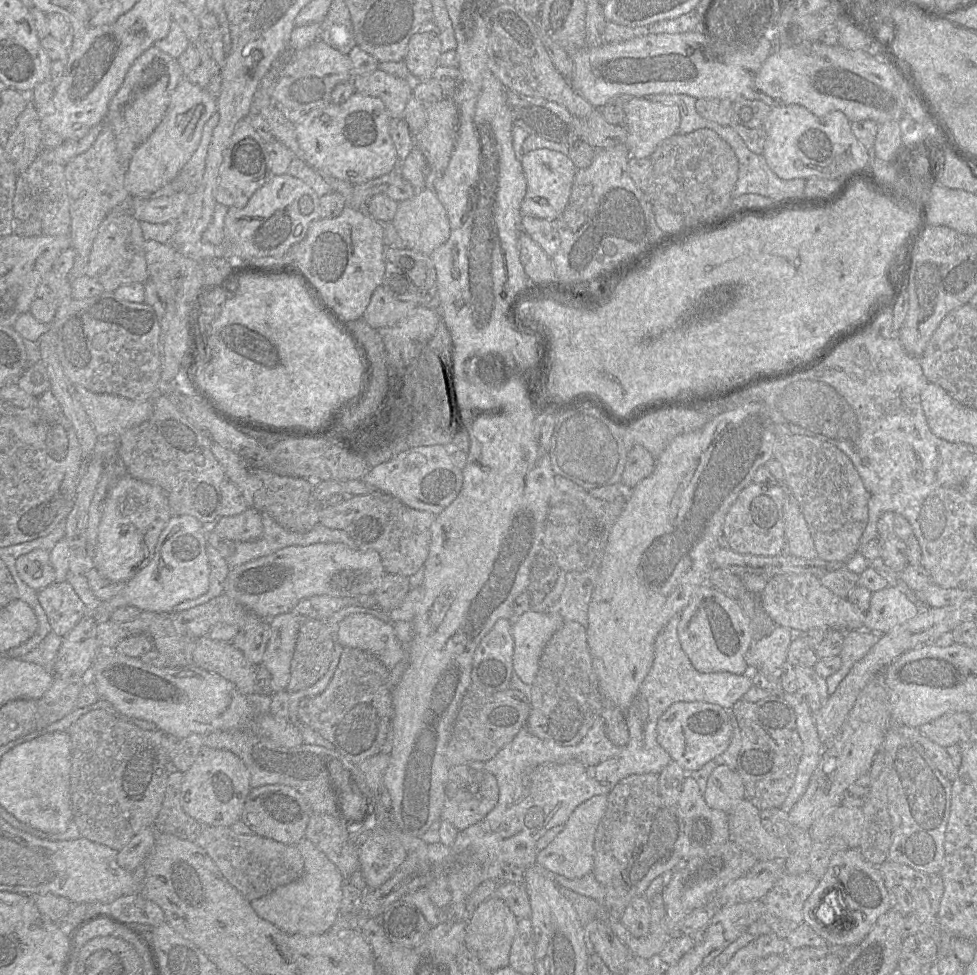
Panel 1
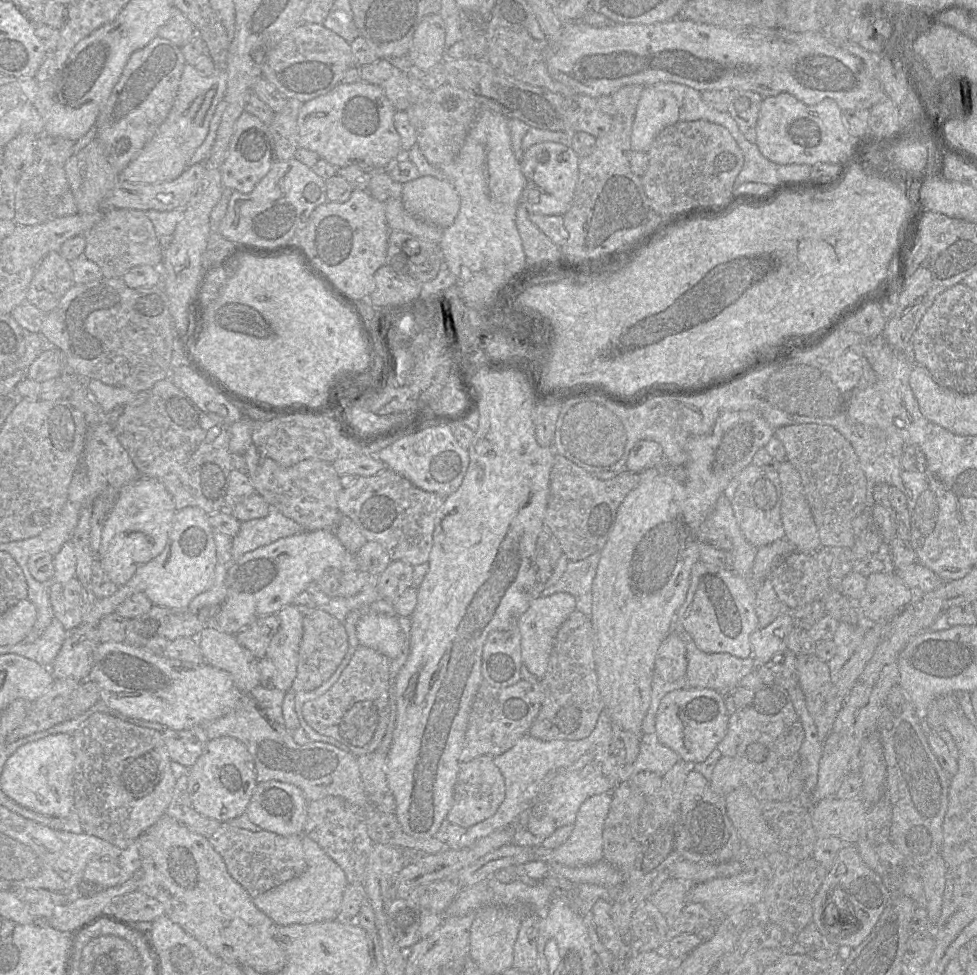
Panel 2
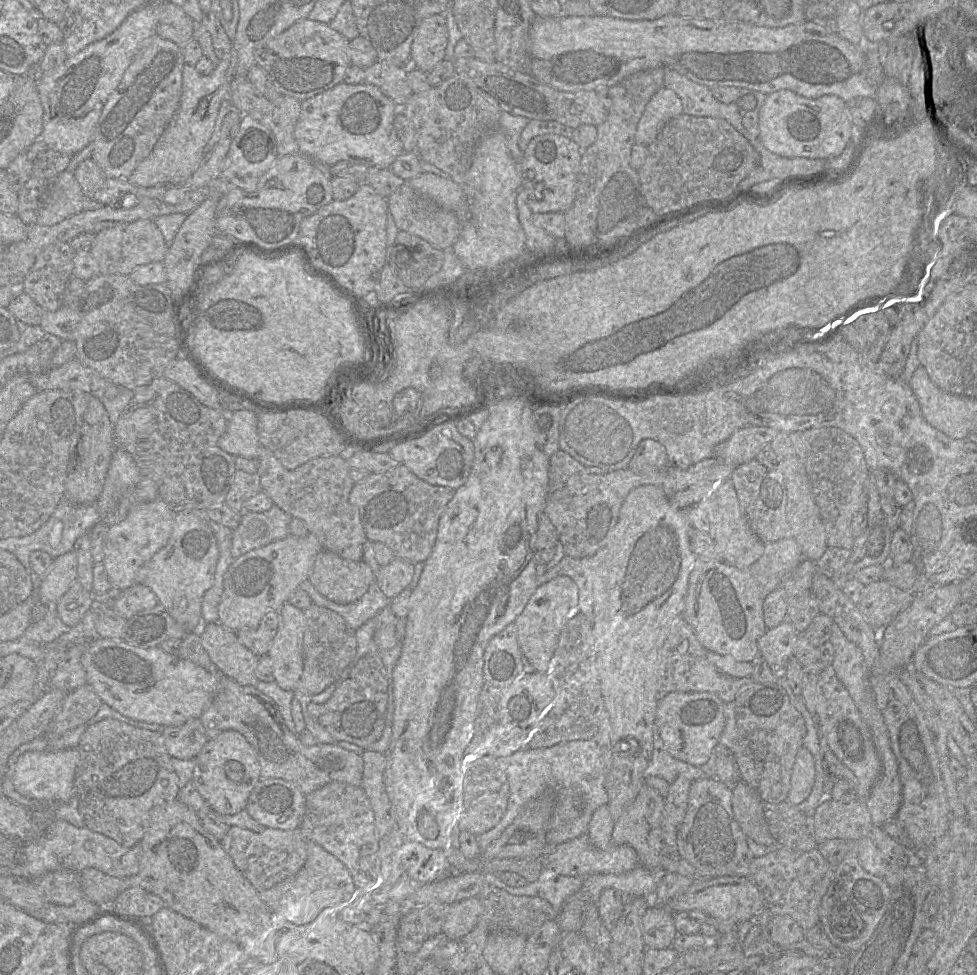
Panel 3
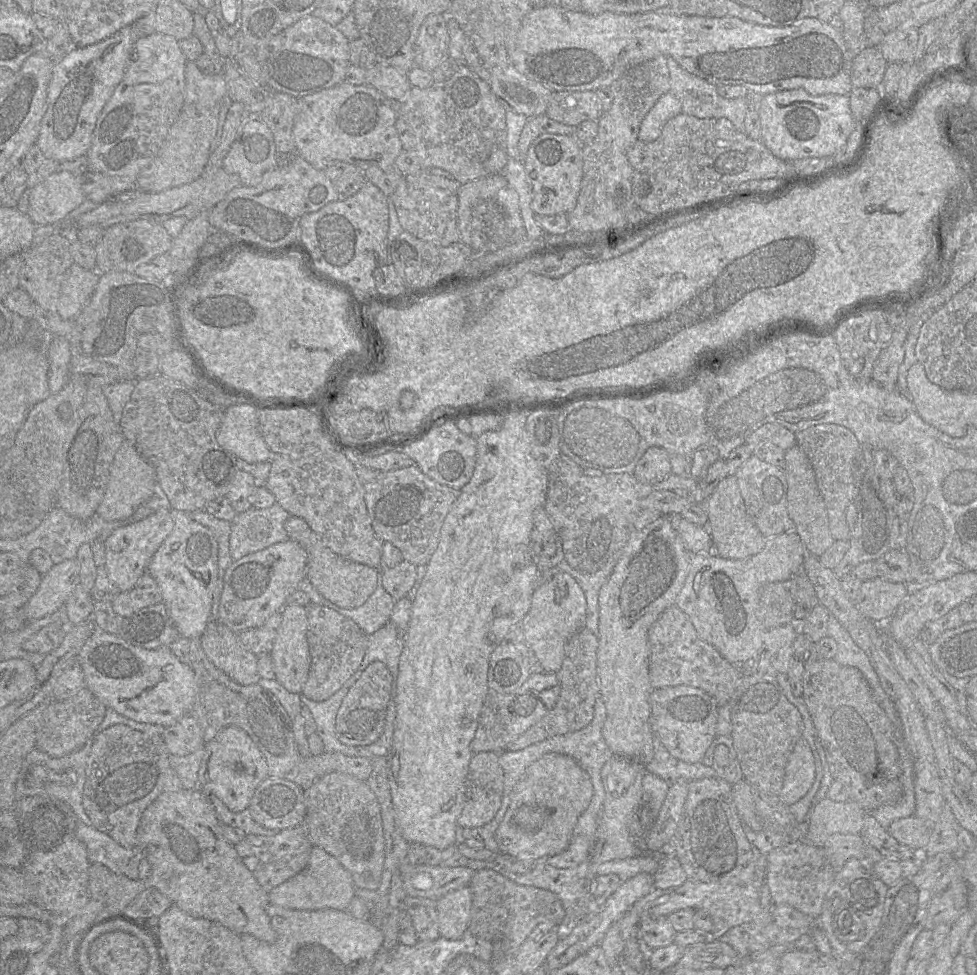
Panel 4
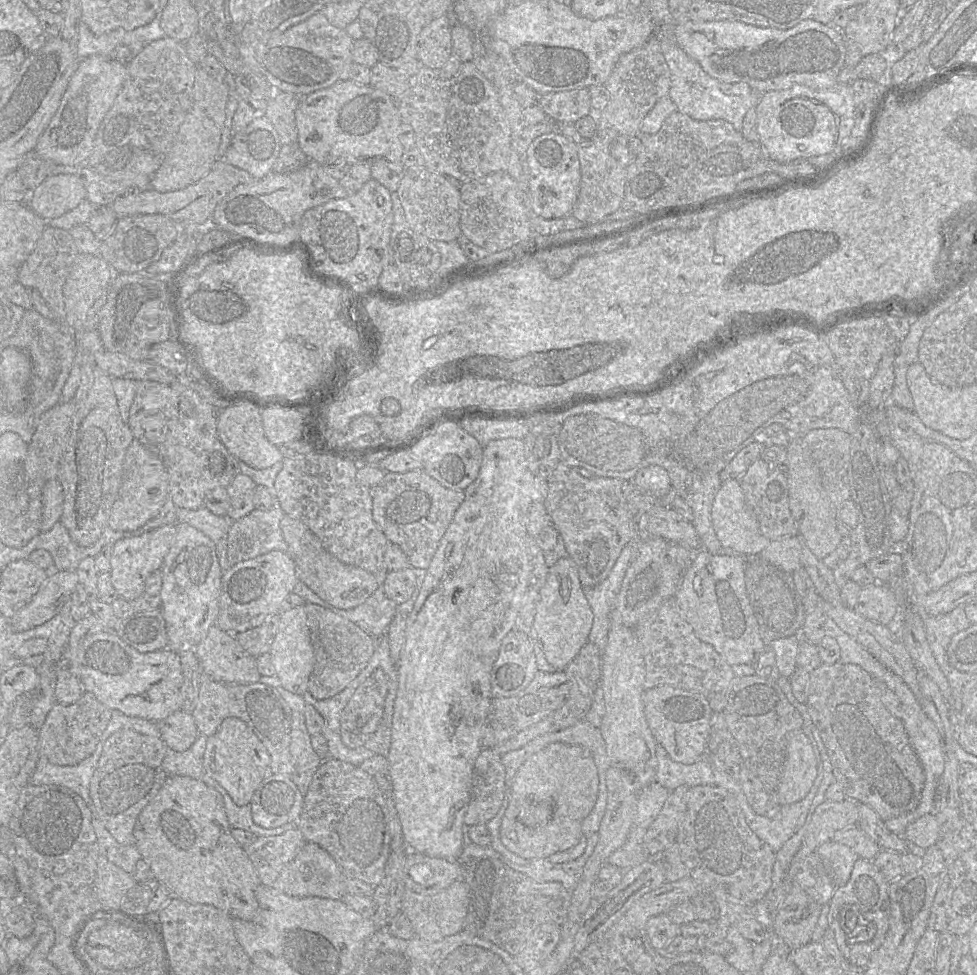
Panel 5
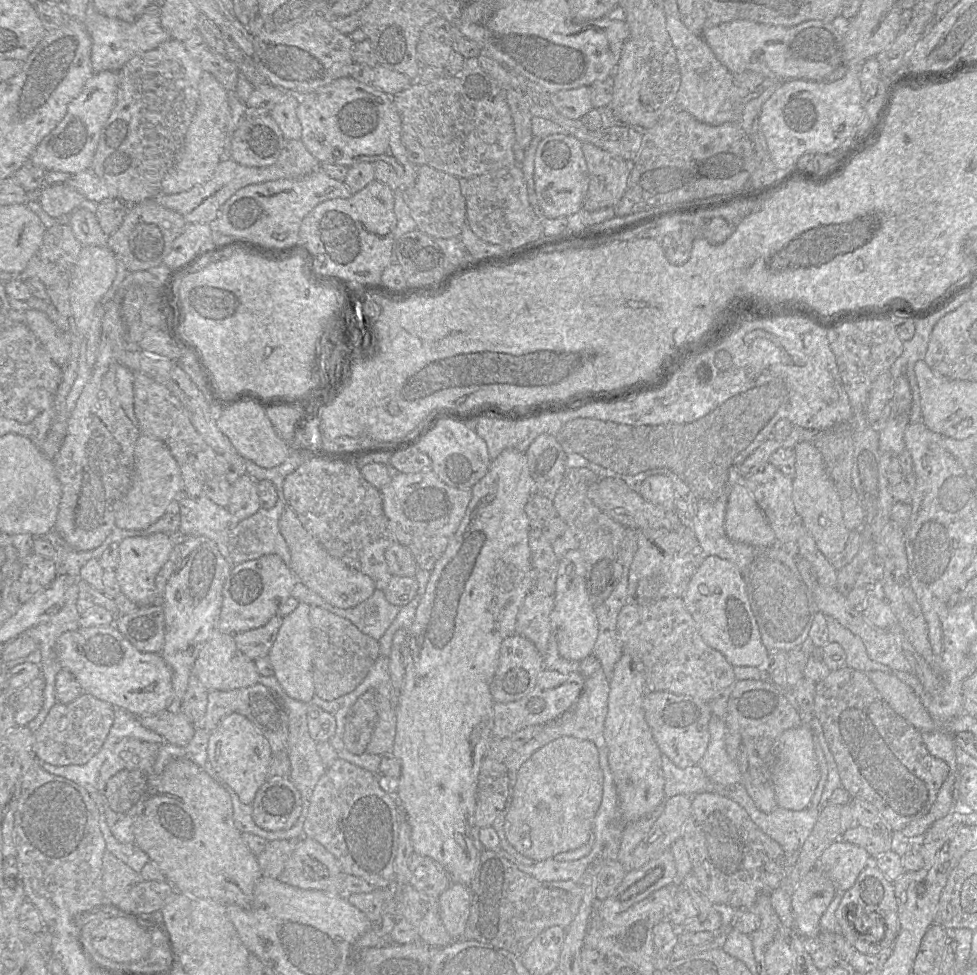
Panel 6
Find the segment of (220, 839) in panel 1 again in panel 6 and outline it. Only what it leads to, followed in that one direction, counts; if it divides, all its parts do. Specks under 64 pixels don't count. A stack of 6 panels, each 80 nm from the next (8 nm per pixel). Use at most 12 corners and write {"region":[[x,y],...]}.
{"region":[[300,839],[268,841],[262,876],[278,879]]}

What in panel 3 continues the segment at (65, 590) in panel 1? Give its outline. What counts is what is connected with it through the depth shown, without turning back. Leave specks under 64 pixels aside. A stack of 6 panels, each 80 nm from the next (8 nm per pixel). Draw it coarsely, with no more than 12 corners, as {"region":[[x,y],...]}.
{"region":[[76,580],[54,608],[73,628],[94,605]]}

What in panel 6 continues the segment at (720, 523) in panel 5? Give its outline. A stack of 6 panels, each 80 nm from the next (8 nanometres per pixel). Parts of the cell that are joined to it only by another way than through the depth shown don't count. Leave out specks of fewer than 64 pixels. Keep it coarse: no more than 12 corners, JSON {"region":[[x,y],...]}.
{"region":[[742,482],[727,491],[725,532],[735,542],[777,544]]}

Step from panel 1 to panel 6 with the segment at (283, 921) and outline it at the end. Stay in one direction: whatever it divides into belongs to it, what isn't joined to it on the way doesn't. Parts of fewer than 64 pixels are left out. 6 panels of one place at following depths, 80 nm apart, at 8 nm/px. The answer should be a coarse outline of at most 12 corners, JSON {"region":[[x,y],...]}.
{"region":[[303,836],[278,879],[340,895],[336,858]]}

